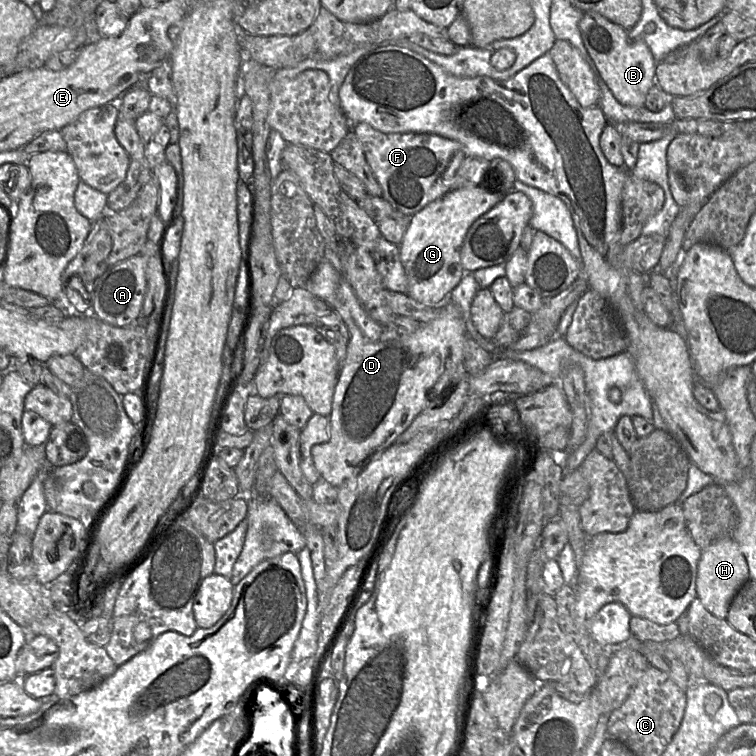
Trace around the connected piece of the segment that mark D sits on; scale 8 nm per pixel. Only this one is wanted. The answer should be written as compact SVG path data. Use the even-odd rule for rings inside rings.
M323 259L304 288L326 302L344 321L349 343L335 388L329 415L330 439L312 447L312 457L321 479L339 488L354 480L372 458L392 446L427 406L427 394L445 371L463 362L466 323L451 301L440 316L423 323L415 332L393 341L369 340L341 300L341 273Z

